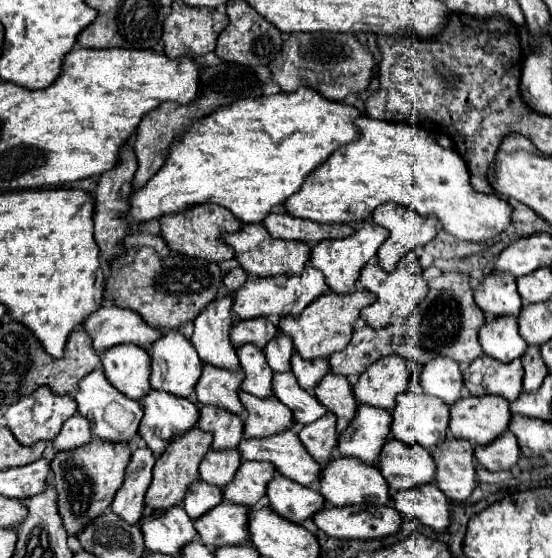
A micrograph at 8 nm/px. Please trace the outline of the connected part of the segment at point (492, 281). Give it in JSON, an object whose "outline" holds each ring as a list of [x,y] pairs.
{"outline":[[[484,274],[482,284],[474,292],[474,300],[488,322],[500,316],[518,316],[522,310],[522,300],[516,290],[516,278],[508,274]]]}

